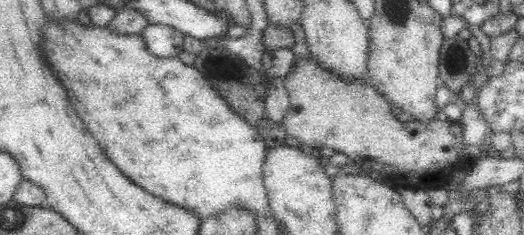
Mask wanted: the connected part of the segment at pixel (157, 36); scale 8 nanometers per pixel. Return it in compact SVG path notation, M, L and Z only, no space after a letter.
M148 24L142 31L146 48L156 57L176 57L184 51L183 33L166 24Z

